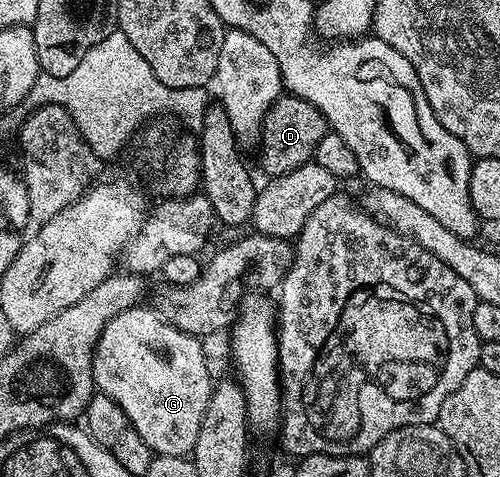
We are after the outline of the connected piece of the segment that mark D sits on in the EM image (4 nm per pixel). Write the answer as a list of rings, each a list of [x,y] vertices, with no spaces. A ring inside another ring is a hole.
[[[281,94],[261,123],[259,148],[261,147],[261,167],[266,171],[266,176],[285,175],[291,169],[299,169],[310,162],[319,141],[323,141],[326,130],[323,113],[319,113],[311,101],[303,101],[298,95]]]

